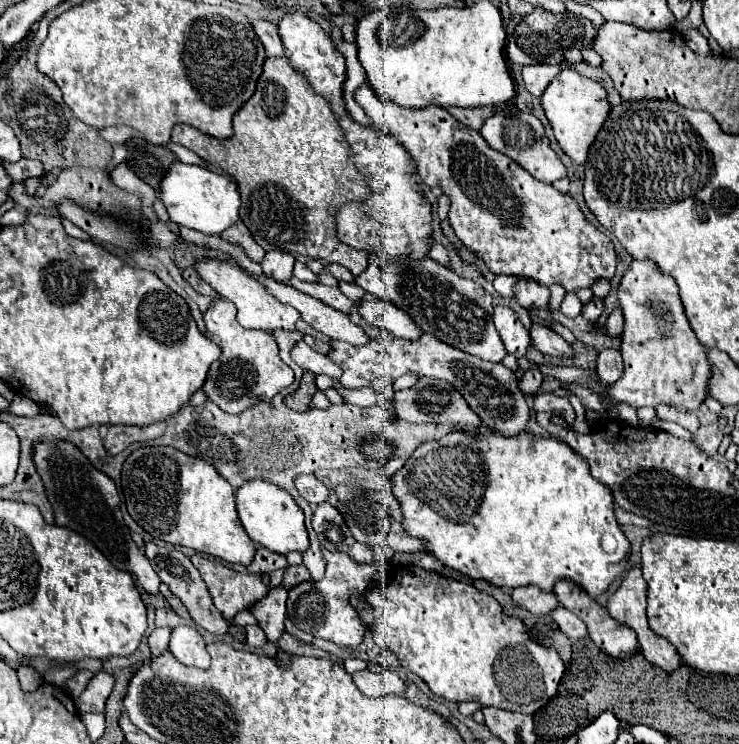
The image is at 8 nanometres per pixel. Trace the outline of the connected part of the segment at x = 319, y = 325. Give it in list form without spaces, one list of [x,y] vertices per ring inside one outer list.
[[[256,276],[256,280],[262,282],[266,286],[266,290],[270,294],[274,294],[278,300],[294,306],[300,312],[300,318],[304,322],[308,322],[312,328],[326,334],[328,338],[344,340],[344,342],[350,342],[354,346],[364,346],[370,342],[366,332],[360,326],[350,322],[348,314],[338,312],[336,308],[332,308],[332,306],[328,306],[328,304],[324,304],[324,302],[304,294],[304,292],[298,292],[296,288],[292,288],[288,284],[276,282],[272,278]]]

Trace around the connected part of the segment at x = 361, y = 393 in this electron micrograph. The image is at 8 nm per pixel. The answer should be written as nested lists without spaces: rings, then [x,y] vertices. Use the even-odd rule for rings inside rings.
[[[336,384],[334,388],[342,394],[344,402],[352,402],[352,404],[358,404],[358,406],[376,406],[378,404],[378,396],[376,396],[376,392],[372,388],[348,390],[342,384]]]

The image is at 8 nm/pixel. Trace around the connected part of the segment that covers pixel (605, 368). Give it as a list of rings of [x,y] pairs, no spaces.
[[[602,350],[596,358],[596,372],[598,380],[604,384],[614,384],[622,376],[622,356],[618,350]]]

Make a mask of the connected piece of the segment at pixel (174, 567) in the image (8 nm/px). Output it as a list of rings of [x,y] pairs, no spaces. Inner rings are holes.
[[[146,542],[144,552],[146,552],[146,558],[150,560],[152,568],[156,570],[158,578],[170,588],[170,592],[172,592],[174,596],[178,596],[178,598],[182,600],[182,604],[184,604],[184,606],[188,608],[188,612],[190,612],[190,618],[192,618],[200,628],[204,628],[204,630],[208,630],[208,632],[212,632],[212,634],[226,634],[228,628],[234,626],[234,624],[236,624],[236,626],[256,624],[256,618],[252,616],[250,610],[242,610],[242,612],[238,612],[238,616],[236,616],[234,620],[226,620],[226,618],[214,608],[212,598],[208,598],[208,588],[206,588],[204,580],[202,580],[202,576],[196,572],[196,568],[194,568],[194,564],[190,562],[190,558],[184,556],[182,552],[178,552],[176,548],[164,548],[164,546],[158,546],[158,544],[154,544],[154,542]]]

